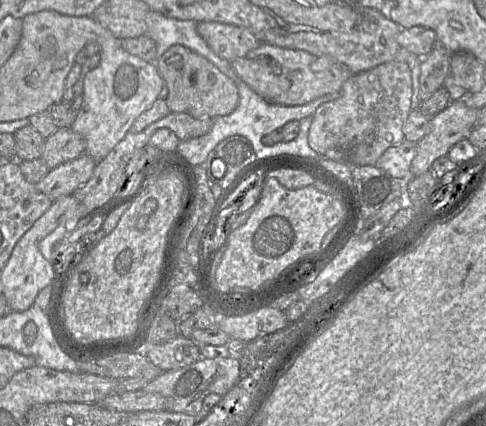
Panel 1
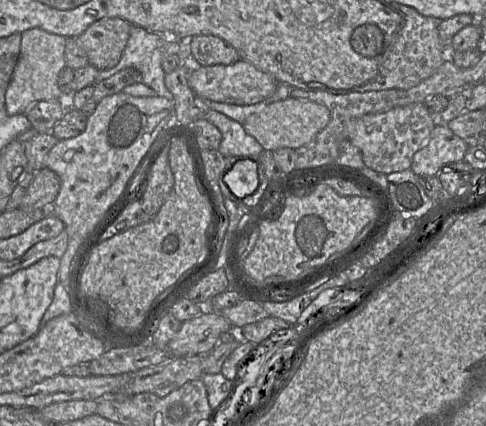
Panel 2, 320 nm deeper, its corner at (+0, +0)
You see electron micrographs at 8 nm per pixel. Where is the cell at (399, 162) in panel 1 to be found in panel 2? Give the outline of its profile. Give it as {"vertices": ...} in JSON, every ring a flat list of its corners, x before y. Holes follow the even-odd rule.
{"vertices":[[436,125,425,145,413,156,410,170,416,175,436,175,445,164,462,161,469,148,469,141,458,137,447,126]]}

